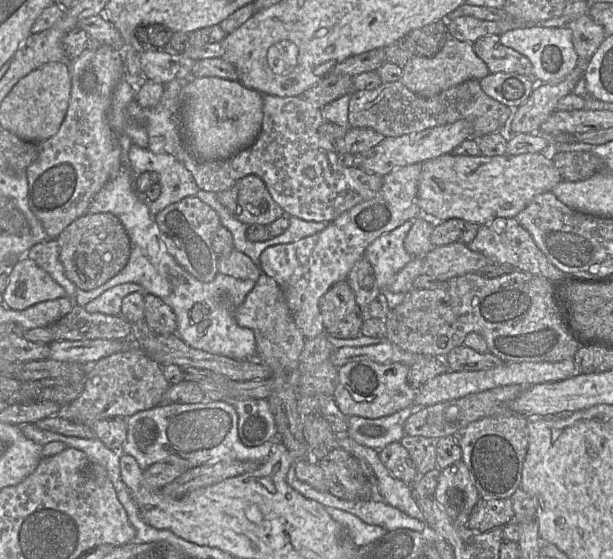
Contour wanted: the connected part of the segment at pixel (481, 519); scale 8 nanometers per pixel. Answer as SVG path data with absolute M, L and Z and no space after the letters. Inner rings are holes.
M480 498L472 509L467 527L473 531L487 532L504 527L514 520L511 500Z

